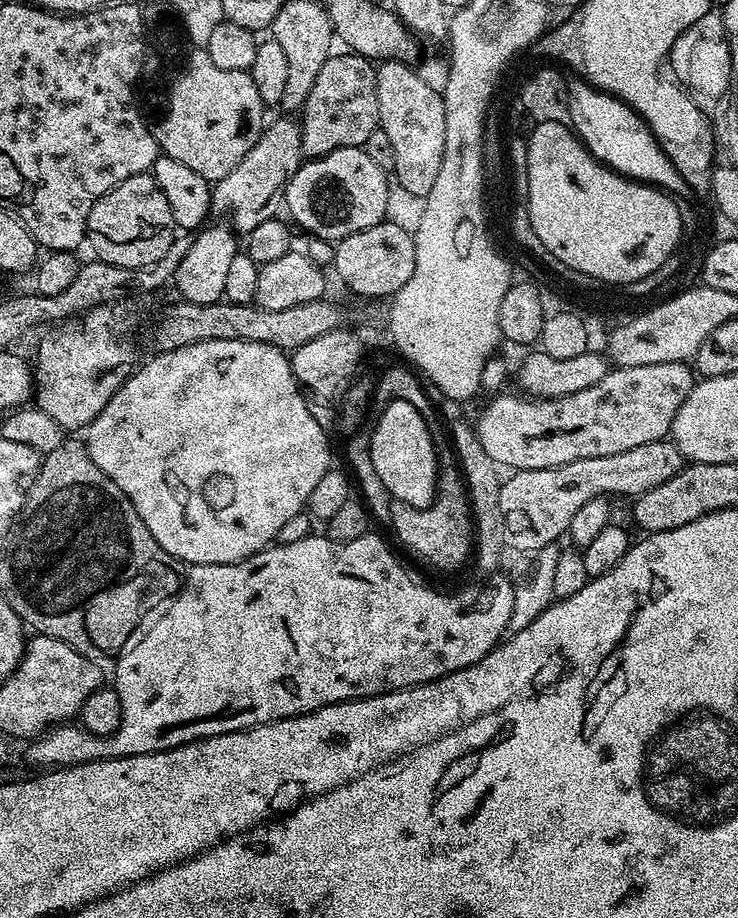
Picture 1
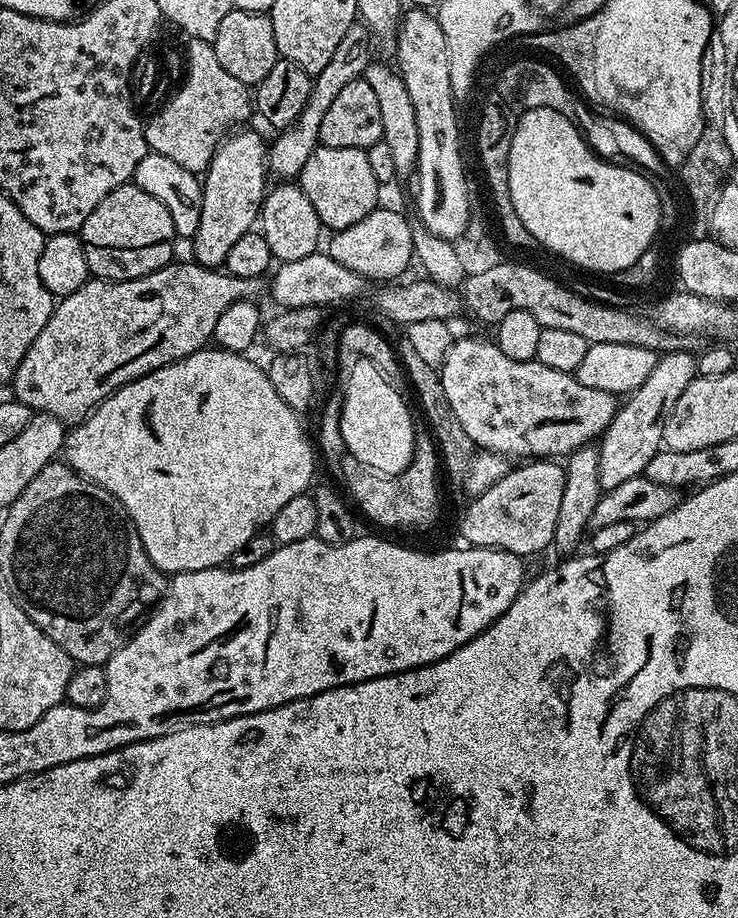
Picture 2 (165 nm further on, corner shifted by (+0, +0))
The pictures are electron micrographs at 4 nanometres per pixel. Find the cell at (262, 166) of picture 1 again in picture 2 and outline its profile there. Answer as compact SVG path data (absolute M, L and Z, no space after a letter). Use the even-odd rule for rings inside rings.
M362 22L352 24L350 30L346 30L346 35L334 50L328 65L314 77L308 105L302 110L300 117L289 128L283 129L276 141L268 144L268 171L277 181L288 182L299 177L302 166L306 166L306 158L310 158L310 154L314 154L320 144L322 118L326 118L326 110L330 110L334 98L338 98L338 93L345 88L346 82L361 79L368 64L374 60L372 43L374 37Z

